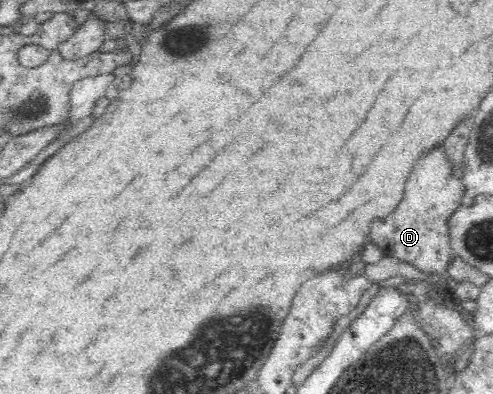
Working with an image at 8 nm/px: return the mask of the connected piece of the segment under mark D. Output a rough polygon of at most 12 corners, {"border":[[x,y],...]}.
{"border":[[445,149],[417,161],[368,241],[422,275],[456,255],[449,217],[464,184]]}

